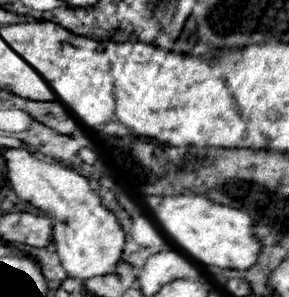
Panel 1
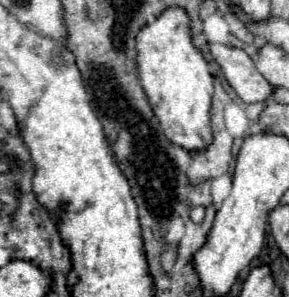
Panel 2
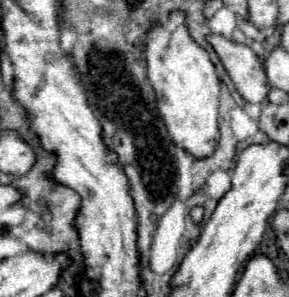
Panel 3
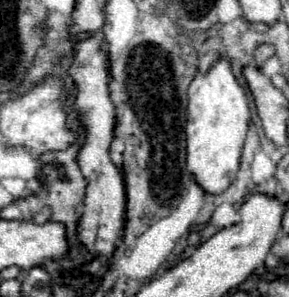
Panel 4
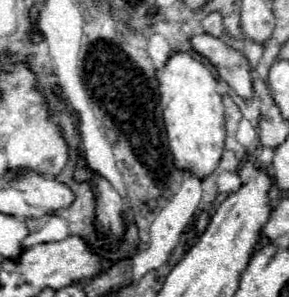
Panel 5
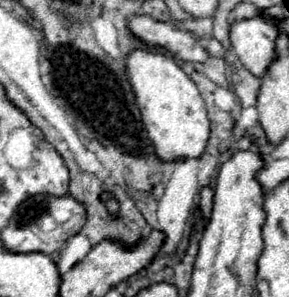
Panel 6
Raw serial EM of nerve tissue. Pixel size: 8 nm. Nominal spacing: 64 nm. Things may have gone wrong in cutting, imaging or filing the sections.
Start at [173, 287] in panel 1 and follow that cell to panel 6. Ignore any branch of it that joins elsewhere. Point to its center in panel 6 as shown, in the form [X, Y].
[253, 40]

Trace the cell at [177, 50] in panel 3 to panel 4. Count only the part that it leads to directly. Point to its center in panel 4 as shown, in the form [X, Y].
[218, 120]

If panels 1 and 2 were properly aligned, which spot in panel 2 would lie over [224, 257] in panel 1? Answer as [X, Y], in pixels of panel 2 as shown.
[184, 27]

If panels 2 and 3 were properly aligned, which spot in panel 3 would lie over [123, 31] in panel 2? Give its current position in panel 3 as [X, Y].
[130, 23]

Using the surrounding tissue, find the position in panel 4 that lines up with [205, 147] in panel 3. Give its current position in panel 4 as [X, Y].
[219, 176]

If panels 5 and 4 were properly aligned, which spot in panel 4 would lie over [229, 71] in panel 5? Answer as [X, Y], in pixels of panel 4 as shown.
[263, 110]

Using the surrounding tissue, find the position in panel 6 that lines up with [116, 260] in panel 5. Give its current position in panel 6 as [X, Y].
[137, 258]

